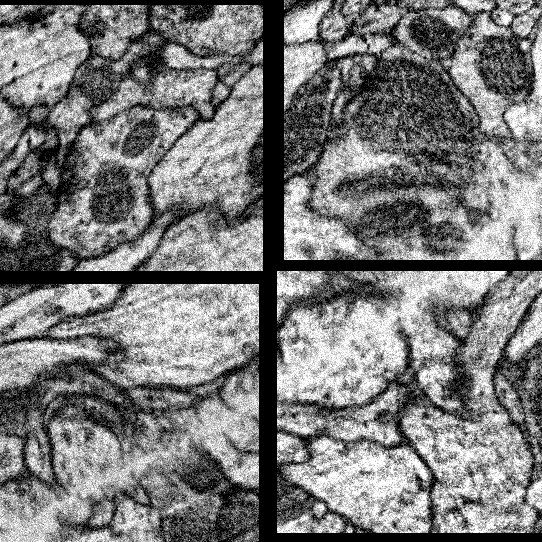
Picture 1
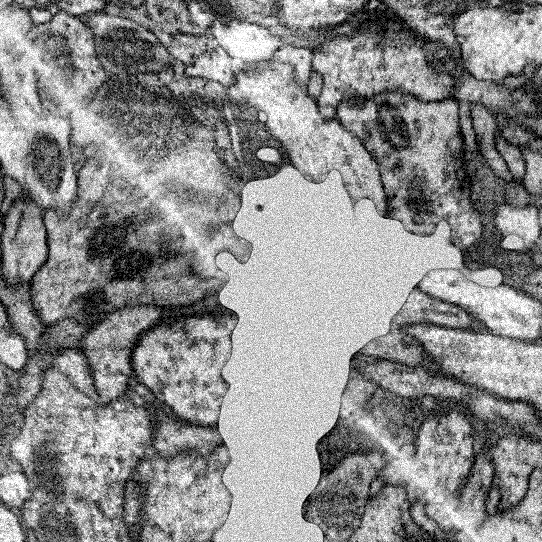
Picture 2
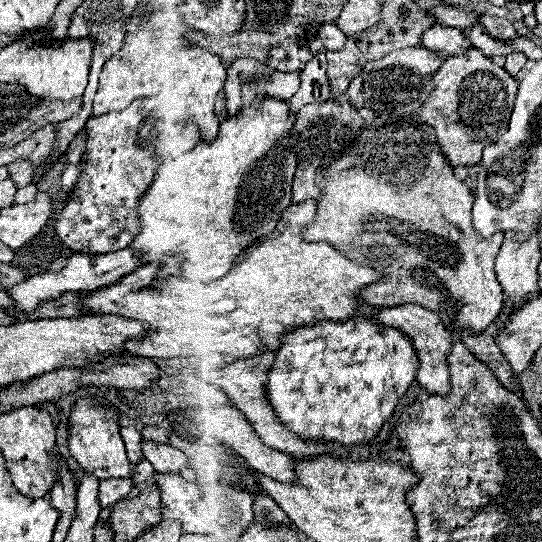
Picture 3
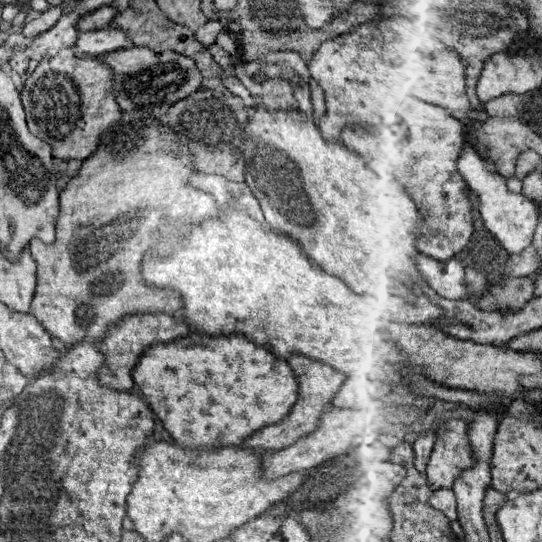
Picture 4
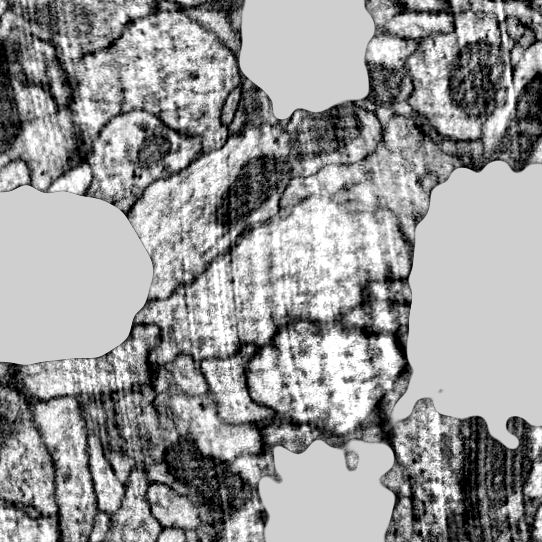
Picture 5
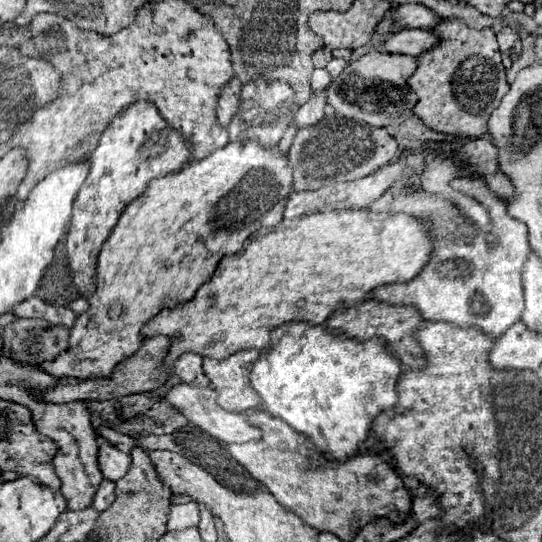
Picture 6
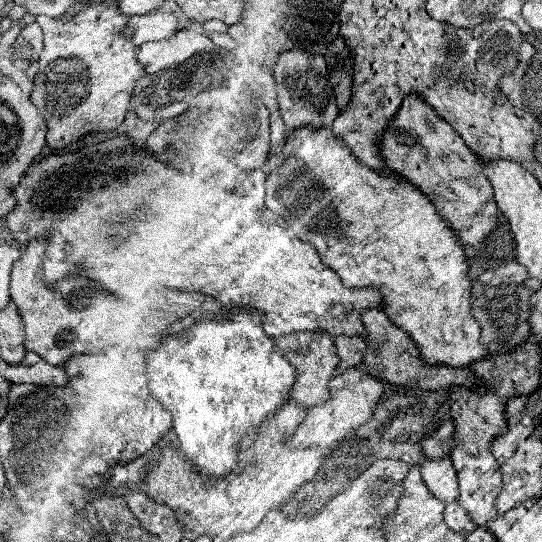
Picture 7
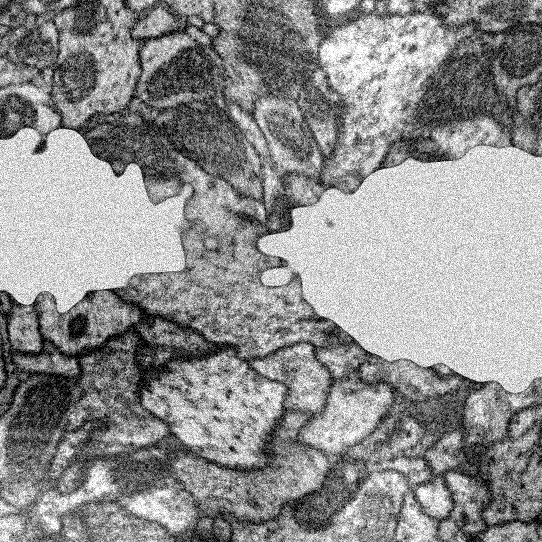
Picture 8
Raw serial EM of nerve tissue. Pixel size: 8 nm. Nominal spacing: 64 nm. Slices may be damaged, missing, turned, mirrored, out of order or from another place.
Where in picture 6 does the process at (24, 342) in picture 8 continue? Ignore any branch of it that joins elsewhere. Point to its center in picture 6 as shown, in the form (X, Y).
(541, 287)

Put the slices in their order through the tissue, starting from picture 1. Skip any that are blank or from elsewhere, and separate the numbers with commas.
1, 2, 3, 4, 5, 6, 7, 8

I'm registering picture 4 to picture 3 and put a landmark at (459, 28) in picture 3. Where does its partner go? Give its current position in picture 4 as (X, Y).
(77, 32)

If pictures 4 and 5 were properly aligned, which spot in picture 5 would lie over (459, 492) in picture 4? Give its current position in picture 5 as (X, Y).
(88, 513)

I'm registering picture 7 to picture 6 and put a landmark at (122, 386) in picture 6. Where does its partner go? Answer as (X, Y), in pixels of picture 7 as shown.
(416, 373)

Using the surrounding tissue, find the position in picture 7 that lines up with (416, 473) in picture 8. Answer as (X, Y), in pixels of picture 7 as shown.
(419, 457)

